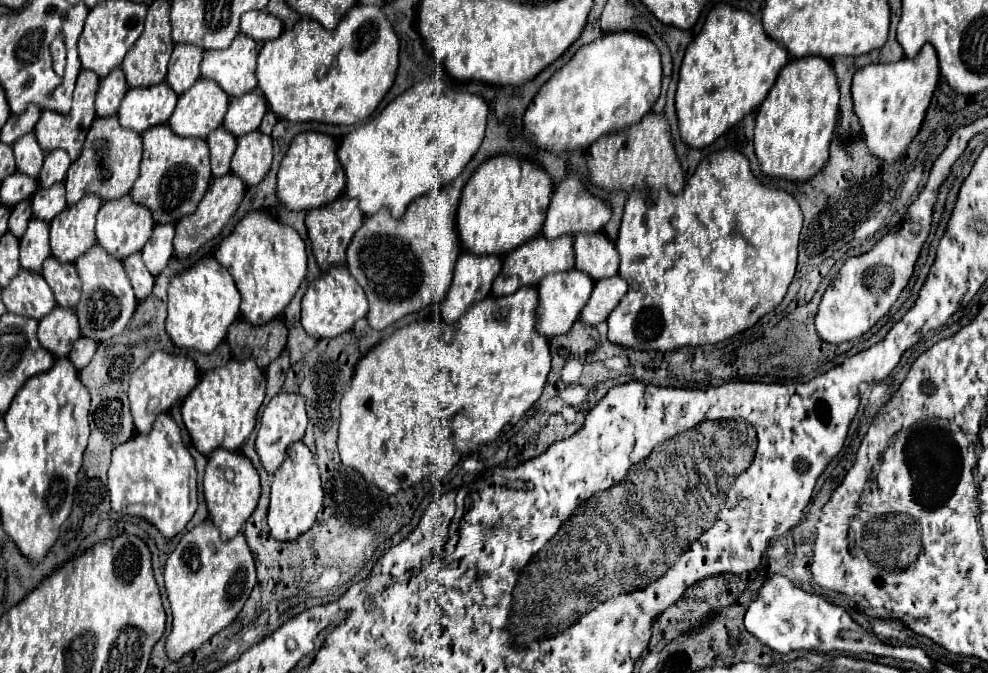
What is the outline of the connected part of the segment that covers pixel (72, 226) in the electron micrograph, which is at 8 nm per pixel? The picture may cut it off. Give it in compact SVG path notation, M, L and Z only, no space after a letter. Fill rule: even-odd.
M86 194L78 204L64 208L50 222L50 246L52 256L64 262L76 262L96 242L94 218L102 200L94 194Z

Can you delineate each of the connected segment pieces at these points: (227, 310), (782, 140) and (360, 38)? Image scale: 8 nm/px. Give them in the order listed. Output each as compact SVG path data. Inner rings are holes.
M206 256L192 268L172 276L168 286L166 332L176 346L210 354L224 340L228 326L238 318L238 306L240 294L230 272Z
M822 56L790 60L756 114L754 150L762 172L786 180L808 180L814 176L828 160L836 120L838 80L830 60Z
M356 4L346 12L334 30L326 30L316 20L304 18L294 28L284 30L280 38L264 42L262 50L258 52L258 88L278 118L292 122L318 120L328 124L354 124L370 116L390 90L398 70L398 52L398 36L394 34L384 12L374 4Z

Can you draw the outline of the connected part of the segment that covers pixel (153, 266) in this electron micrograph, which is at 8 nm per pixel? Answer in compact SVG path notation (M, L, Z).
M156 224L150 240L142 248L144 264L152 272L152 276L158 276L168 260L174 256L174 224Z

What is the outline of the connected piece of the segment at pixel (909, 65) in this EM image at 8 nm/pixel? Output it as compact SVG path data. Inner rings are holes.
M924 44L922 50L918 52L918 56L912 58L912 60L902 58L902 60L898 60L894 64L870 64L870 66L866 66L866 68L862 68L862 70L858 70L854 74L852 100L854 100L854 110L856 110L856 116L858 116L860 124L862 124L862 134L864 134L864 140L868 144L870 154L874 154L876 158L890 164L900 154L906 152L908 144L914 140L914 136L920 130L926 108L928 108L930 98L934 94L934 88L938 84L938 76L940 76L938 56L936 56L936 52L934 52L934 48L930 44Z

